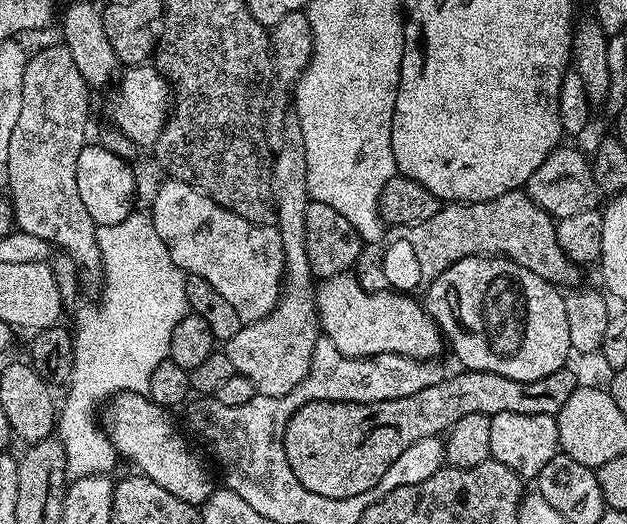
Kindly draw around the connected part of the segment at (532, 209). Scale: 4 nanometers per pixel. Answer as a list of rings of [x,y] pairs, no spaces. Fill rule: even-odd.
[[[526,190],[501,193],[489,201],[476,203],[447,203],[440,206],[433,218],[443,221],[445,243],[451,243],[451,261],[445,269],[457,265],[465,257],[490,255],[513,260],[517,265],[537,273],[545,281],[560,289],[575,289],[580,286],[580,264],[567,257],[557,241],[556,220],[545,209],[538,207]]]

